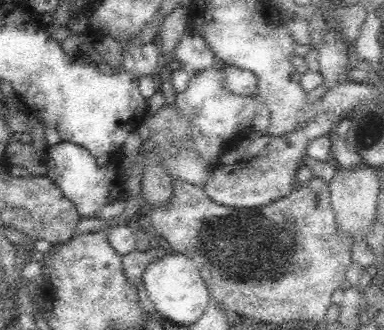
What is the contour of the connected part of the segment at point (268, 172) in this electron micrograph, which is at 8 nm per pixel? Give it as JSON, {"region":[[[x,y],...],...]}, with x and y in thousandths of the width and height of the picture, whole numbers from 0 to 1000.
{"region":[[[880,342],[828,348],[826,361],[797,373],[781,394],[714,412],[669,473],[648,485],[617,488],[604,500],[565,494],[563,512],[552,512],[547,536],[526,561],[531,582],[552,609],[602,636],[682,627],[745,597],[763,576],[760,561],[771,552],[771,521],[779,512],[776,494],[789,485],[802,436],[818,421],[854,409],[865,379],[880,376],[888,358]]]}

